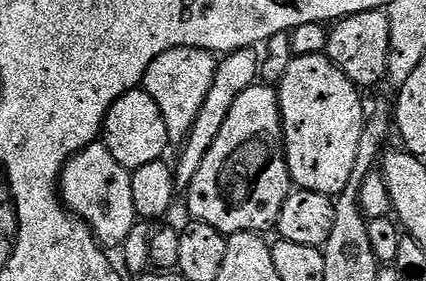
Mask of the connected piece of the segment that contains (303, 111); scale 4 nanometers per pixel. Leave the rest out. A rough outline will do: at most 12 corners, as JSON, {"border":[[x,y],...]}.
{"border":[[325,53],[276,89],[291,183],[337,196],[368,110]]}

